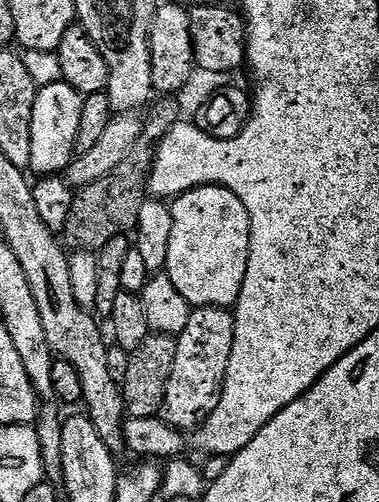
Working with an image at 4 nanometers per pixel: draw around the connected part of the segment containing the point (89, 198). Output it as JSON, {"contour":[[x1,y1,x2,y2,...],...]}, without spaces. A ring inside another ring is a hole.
{"contour":[[169,99,162,101,165,102,150,115,149,121,147,117,137,145,131,151,131,155,127,155,127,159,123,159,119,167,115,167,112,178,96,181,76,190,71,211,65,217,63,233,77,244,78,250,102,249,104,245,111,243,111,239,124,237,136,230,143,194,147,189,147,166,151,161,151,150,165,136,167,130,179,121,178,106]]}

